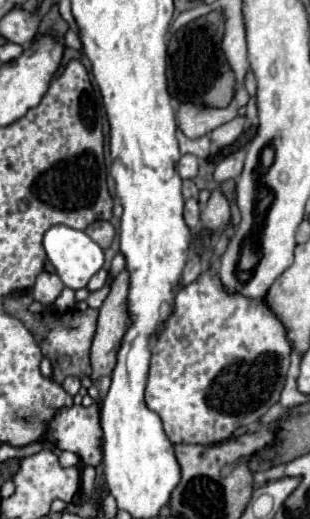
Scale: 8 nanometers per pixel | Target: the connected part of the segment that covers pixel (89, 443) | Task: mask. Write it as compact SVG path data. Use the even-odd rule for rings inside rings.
M93 402L89 408L71 406L61 408L49 422L45 438L57 444L61 450L75 452L83 464L99 466L103 460L103 430L99 428L101 402Z

